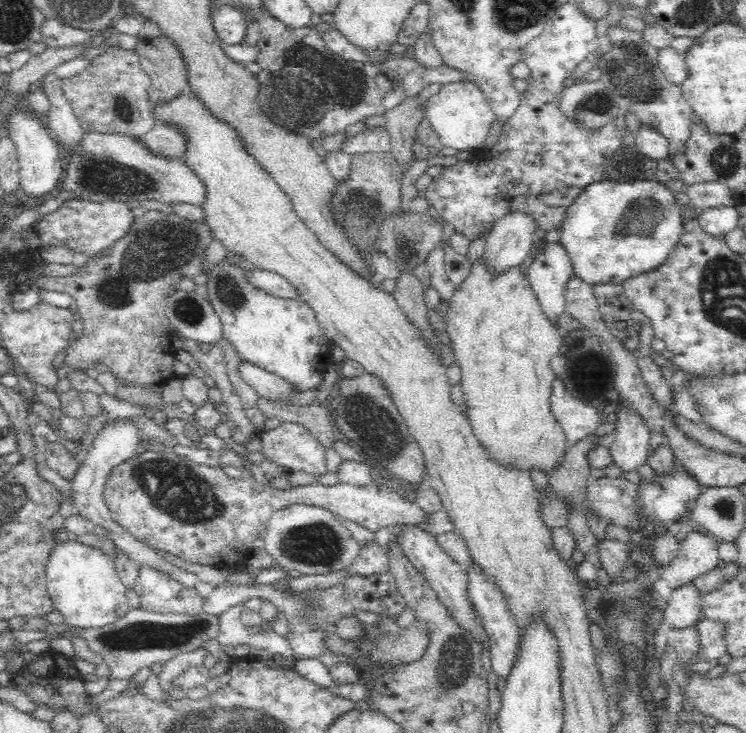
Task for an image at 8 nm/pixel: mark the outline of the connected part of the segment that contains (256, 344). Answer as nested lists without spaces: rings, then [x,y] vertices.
[[[226,262],[210,270],[206,286],[206,297],[220,317],[223,326],[223,336],[232,344],[236,354],[242,360],[251,362],[276,377],[283,378],[296,393],[318,391],[322,388],[324,374],[332,363],[329,357],[333,342],[322,332],[310,305],[299,297],[284,299],[272,296],[264,290],[258,290],[247,283],[242,269]]]

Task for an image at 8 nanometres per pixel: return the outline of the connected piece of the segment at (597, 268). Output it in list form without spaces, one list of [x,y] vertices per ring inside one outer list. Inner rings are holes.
[[[658,180],[630,183],[601,181],[582,189],[566,209],[560,226],[560,242],[566,247],[571,258],[573,274],[593,287],[598,284],[621,286],[634,276],[658,270],[668,260],[684,232],[680,209],[674,193]]]

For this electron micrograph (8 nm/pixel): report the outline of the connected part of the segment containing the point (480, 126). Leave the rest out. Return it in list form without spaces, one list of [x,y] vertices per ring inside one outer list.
[[[465,80],[442,85],[441,89],[427,100],[425,114],[434,131],[438,133],[443,147],[465,151],[476,150],[485,144],[488,130],[495,120],[495,114],[483,92],[475,84]]]

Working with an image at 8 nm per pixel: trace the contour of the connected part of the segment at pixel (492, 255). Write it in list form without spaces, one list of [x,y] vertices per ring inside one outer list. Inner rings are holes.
[[[523,211],[510,212],[498,220],[486,236],[481,264],[492,274],[506,274],[519,267],[530,252],[536,225],[536,219]]]

